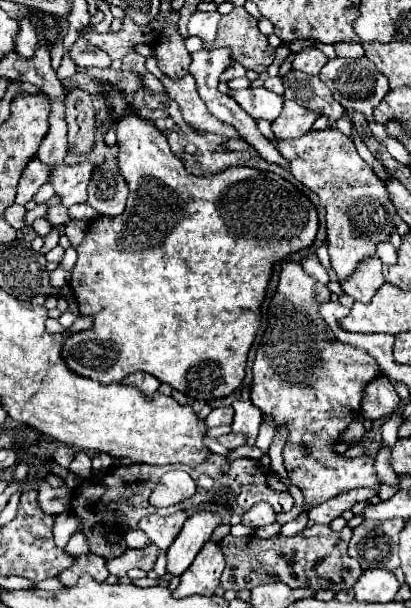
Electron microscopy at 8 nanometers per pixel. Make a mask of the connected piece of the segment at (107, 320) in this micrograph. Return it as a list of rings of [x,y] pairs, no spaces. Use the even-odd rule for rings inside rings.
[[[110,85],[104,87],[106,89],[106,101],[110,103],[110,111],[114,115],[114,129],[116,129],[116,147],[118,147],[118,169],[120,175],[124,177],[124,181],[128,183],[130,195],[128,195],[128,203],[122,215],[116,217],[100,217],[98,221],[90,223],[84,235],[84,241],[76,247],[78,251],[78,261],[72,269],[72,279],[70,279],[70,287],[74,291],[74,297],[78,295],[78,307],[82,315],[88,315],[94,319],[94,325],[86,331],[74,333],[72,337],[66,339],[64,347],[62,347],[62,355],[64,361],[68,363],[68,367],[72,371],[76,371],[78,375],[90,377],[94,381],[100,381],[102,385],[108,383],[120,383],[122,379],[126,379],[128,375],[136,373],[136,371],[144,371],[154,375],[160,383],[170,385],[172,389],[184,393],[190,399],[218,399],[218,397],[226,397],[230,395],[244,379],[244,369],[246,369],[246,355],[254,343],[254,337],[260,329],[260,307],[262,301],[266,297],[266,289],[274,271],[274,265],[278,261],[284,261],[288,255],[298,253],[306,247],[310,247],[316,239],[316,231],[318,231],[318,211],[312,205],[310,197],[304,195],[302,191],[298,191],[292,183],[288,183],[286,179],[282,179],[276,173],[270,171],[260,171],[254,167],[230,167],[222,173],[216,173],[212,177],[196,177],[192,173],[188,173],[184,169],[184,163],[172,153],[170,145],[168,145],[168,137],[166,133],[162,133],[152,121],[140,117],[130,103],[126,103],[124,93],[116,87]]]

